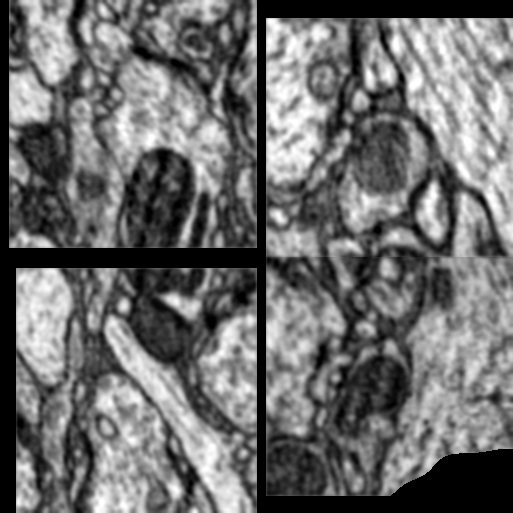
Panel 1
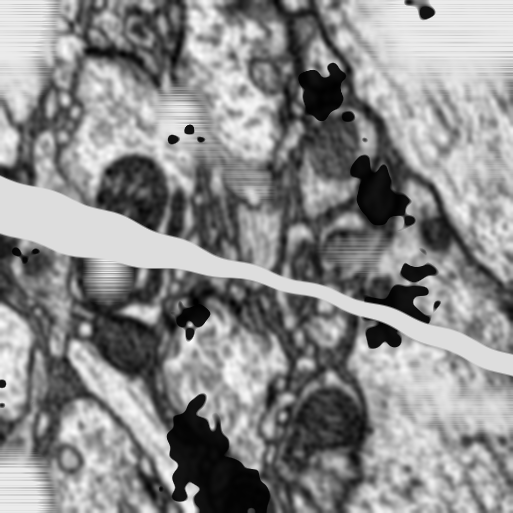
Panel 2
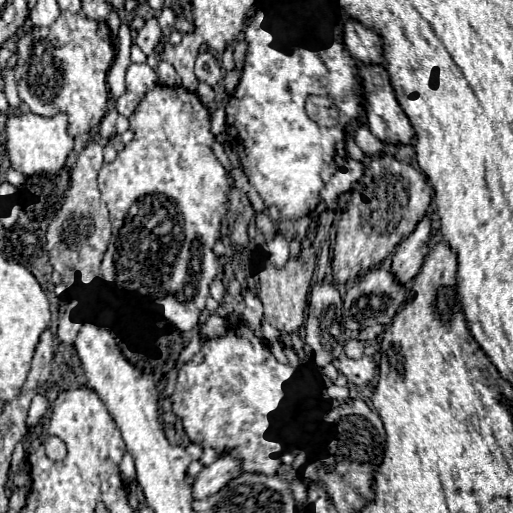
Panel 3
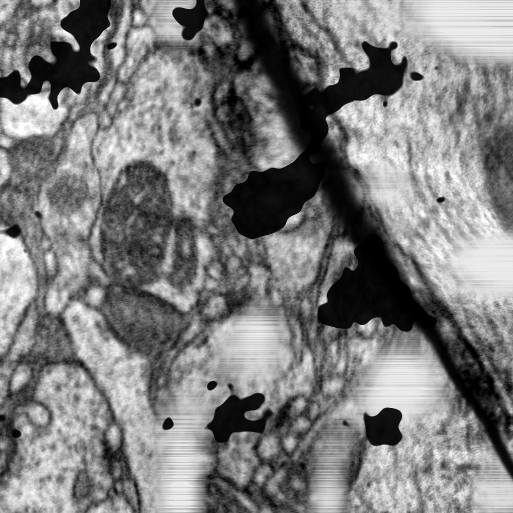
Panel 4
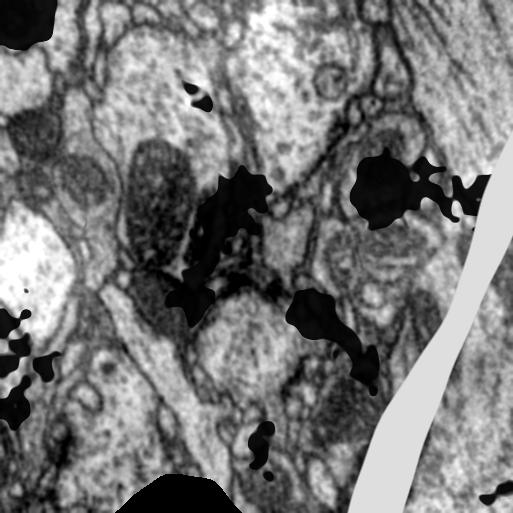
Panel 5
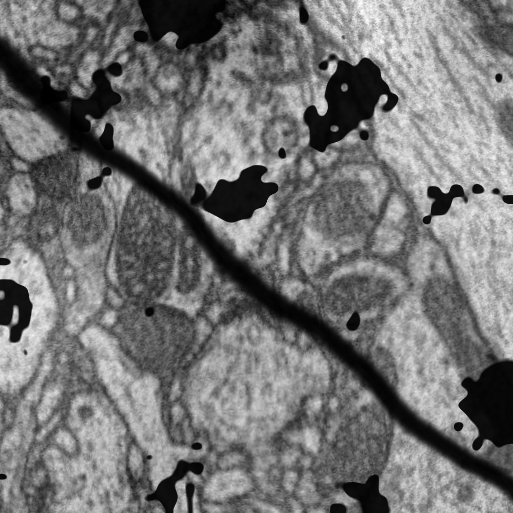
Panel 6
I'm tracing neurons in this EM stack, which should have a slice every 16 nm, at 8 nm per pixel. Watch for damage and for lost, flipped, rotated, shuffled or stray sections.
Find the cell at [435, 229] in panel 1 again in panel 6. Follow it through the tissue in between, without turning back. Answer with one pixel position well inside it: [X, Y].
[390, 235]

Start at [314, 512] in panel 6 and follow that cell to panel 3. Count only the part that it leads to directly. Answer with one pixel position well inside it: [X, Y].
[324, 512]

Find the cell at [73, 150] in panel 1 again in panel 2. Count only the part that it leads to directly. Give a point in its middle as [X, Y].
[42, 265]

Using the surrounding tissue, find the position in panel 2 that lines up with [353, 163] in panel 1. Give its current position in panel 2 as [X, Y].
[308, 151]

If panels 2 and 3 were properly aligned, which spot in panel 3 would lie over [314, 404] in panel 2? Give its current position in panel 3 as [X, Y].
[345, 424]

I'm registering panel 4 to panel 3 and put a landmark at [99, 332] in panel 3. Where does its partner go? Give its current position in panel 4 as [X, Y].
[88, 308]

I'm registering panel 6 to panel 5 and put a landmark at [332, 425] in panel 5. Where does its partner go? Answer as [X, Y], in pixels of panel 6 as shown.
[338, 473]

